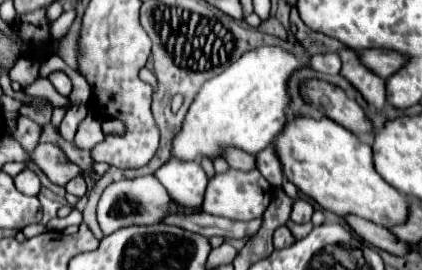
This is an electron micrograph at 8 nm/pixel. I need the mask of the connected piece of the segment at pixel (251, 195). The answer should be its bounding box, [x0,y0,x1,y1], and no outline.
[203,169,270,221]

